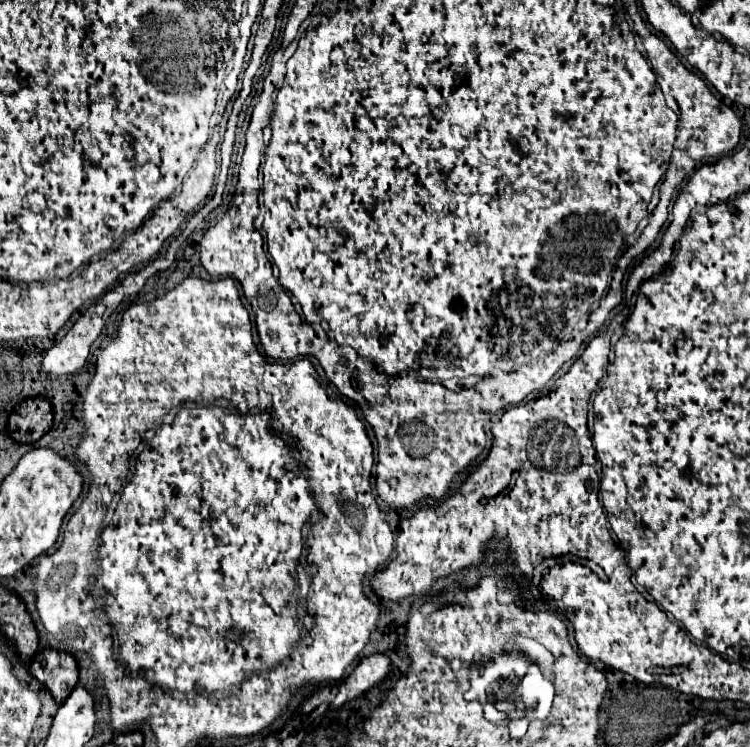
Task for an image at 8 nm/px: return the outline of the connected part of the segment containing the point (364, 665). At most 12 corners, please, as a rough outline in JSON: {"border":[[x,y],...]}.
{"border":[[385,655],[361,659],[337,685],[341,703],[361,697],[389,671]]}

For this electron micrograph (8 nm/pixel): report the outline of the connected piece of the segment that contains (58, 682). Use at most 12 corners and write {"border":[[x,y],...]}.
{"border":[[51,647],[31,673],[63,703],[79,681],[77,659]]}

